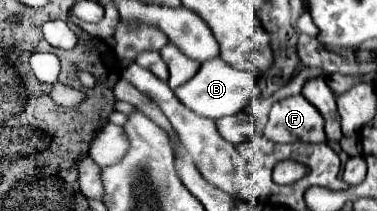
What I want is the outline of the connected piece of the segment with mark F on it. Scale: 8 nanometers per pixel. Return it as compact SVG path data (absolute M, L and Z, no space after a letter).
M293 95L277 101L271 107L269 121L265 125L265 137L273 143L325 143L323 117L315 107L303 97Z

